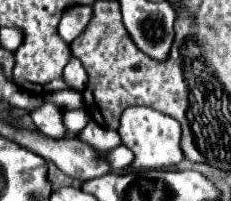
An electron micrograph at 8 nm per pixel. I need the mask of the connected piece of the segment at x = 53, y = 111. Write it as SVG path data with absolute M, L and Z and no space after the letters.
M45 103L31 117L33 117L33 123L37 125L37 129L43 131L45 135L57 135L57 137L65 135L65 129L61 125L61 109L57 109L55 105Z

